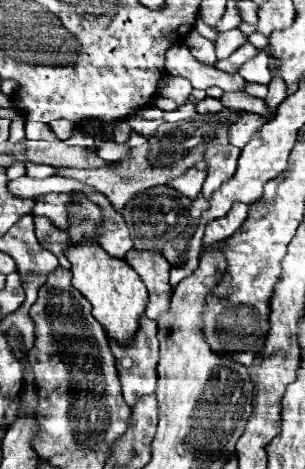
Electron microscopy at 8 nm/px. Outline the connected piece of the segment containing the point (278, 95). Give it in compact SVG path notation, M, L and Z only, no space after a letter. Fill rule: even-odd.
M273 78L269 82L269 94L265 96L265 104L267 104L267 110L271 116L277 112L277 106L285 100L285 94L287 94L287 88L283 88L283 80Z

